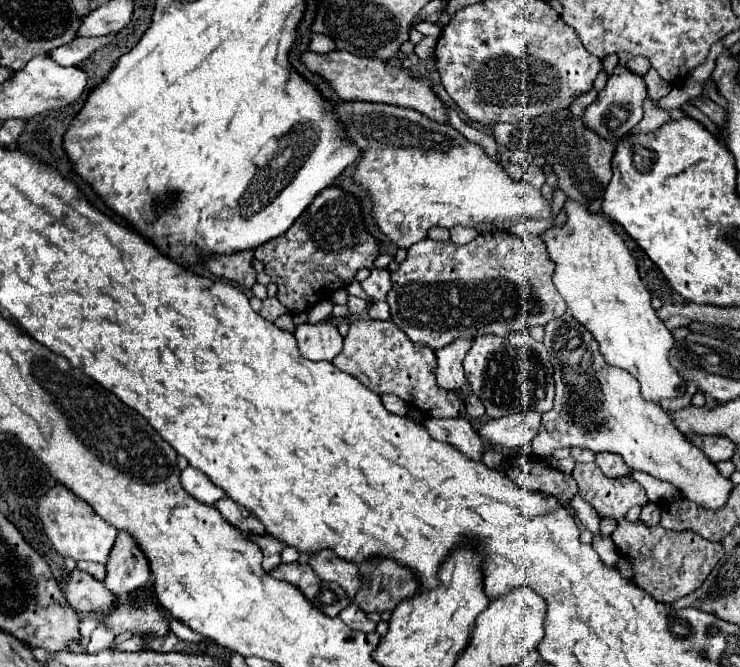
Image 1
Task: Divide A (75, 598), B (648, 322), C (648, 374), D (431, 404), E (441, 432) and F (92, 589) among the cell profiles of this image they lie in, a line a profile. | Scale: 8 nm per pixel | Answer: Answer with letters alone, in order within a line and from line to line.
A F
B C
D
E

